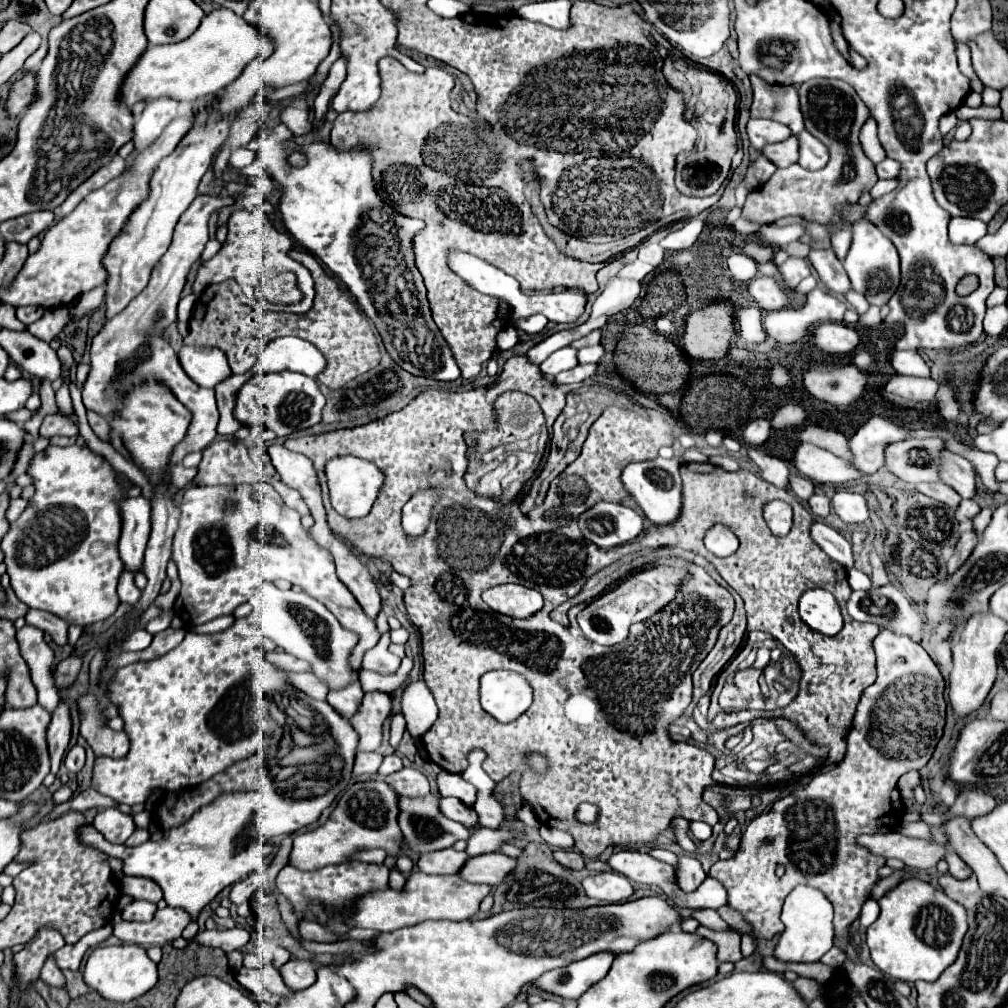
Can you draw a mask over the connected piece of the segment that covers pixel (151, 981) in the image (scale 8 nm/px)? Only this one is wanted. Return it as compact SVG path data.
M100 945L96 947L84 967L84 981L104 999L110 1001L132 1001L146 991L150 991L158 981L158 967L146 955L146 949L140 945Z

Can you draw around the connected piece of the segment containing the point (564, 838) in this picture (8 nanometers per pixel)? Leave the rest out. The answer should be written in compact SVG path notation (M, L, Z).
M542 825L540 827L540 835L547 845L560 848L571 848L574 846L574 839L569 833L565 831L548 827L548 825Z

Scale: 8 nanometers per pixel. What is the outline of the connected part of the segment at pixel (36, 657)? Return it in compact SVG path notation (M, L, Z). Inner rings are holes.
M24 625L16 633L16 639L20 645L20 655L24 657L30 669L30 679L38 691L38 703L44 705L44 709L54 711L60 701L60 693L54 683L52 647L44 641L44 633L32 625Z

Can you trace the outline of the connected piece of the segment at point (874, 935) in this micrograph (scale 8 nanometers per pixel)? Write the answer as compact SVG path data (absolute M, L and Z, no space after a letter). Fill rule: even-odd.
M916 877L900 881L882 899L878 899L878 905L880 915L866 931L866 945L874 965L882 973L906 983L920 979L936 981L958 957L962 939L968 931L966 909L944 891L934 889L930 883Z

